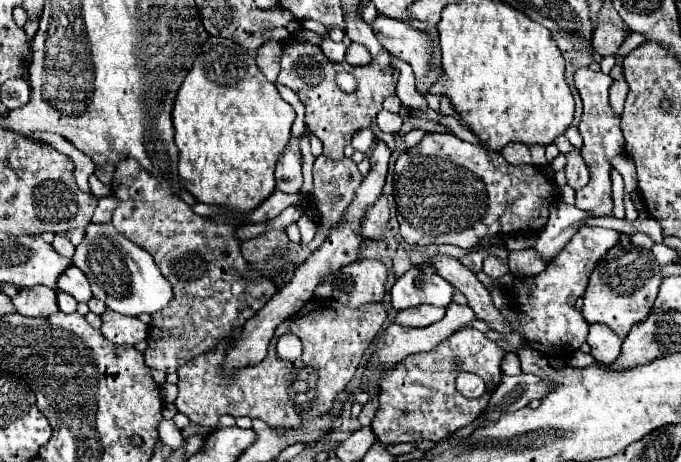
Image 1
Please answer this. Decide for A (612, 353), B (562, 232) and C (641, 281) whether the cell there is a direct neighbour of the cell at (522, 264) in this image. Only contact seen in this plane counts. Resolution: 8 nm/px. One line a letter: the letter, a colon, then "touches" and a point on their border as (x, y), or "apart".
A: apart
B: touches (540, 255)
C: apart

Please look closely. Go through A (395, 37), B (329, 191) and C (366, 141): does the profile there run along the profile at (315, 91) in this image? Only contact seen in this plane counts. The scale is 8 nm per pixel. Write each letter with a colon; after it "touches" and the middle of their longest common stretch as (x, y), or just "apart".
A: touches (388, 51)
B: touches (331, 158)
C: touches (356, 131)

